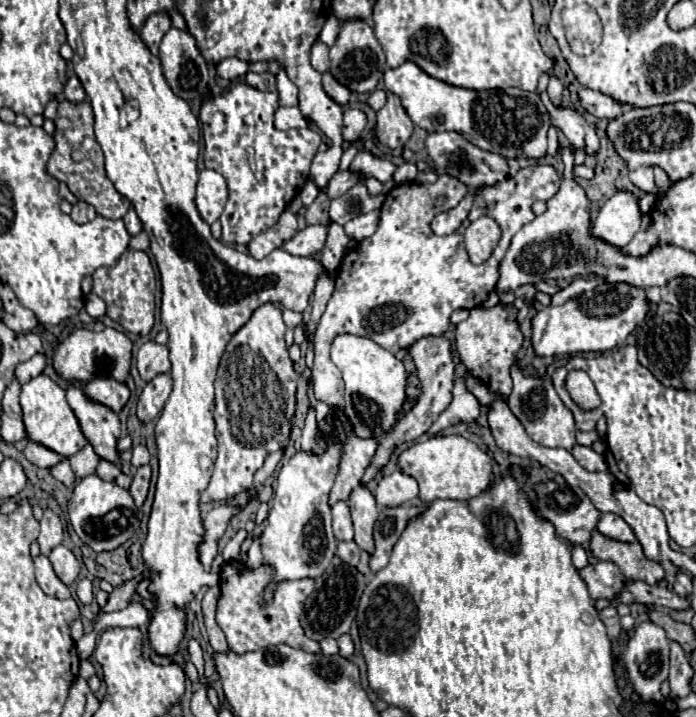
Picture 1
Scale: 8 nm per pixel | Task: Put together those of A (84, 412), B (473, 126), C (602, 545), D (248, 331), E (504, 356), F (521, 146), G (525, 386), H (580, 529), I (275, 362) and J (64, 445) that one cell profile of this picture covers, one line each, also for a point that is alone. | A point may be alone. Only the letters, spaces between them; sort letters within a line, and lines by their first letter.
A
B F
C
D I
E
G
H
J

